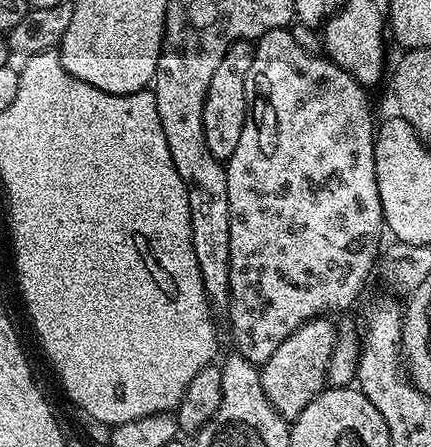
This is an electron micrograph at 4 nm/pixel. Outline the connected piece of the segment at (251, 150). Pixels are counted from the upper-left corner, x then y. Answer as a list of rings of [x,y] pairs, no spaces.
[[[289,28],[273,29],[263,37],[257,38],[254,45],[254,62],[252,71],[248,71],[246,98],[250,101],[250,111],[246,118],[246,126],[240,135],[240,143],[236,151],[232,151],[229,161],[225,162],[228,175],[228,211],[230,212],[230,333],[234,336],[233,348],[246,361],[261,366],[272,359],[276,347],[288,339],[294,331],[314,317],[326,317],[338,313],[341,309],[350,309],[358,301],[358,296],[366,289],[370,281],[370,272],[375,272],[376,262],[380,257],[380,246],[383,244],[384,222],[382,220],[382,204],[380,191],[376,187],[376,171],[374,170],[374,134],[376,120],[370,110],[370,101],[366,98],[367,90],[348,71],[325,56],[313,57],[296,38],[290,34]]]

